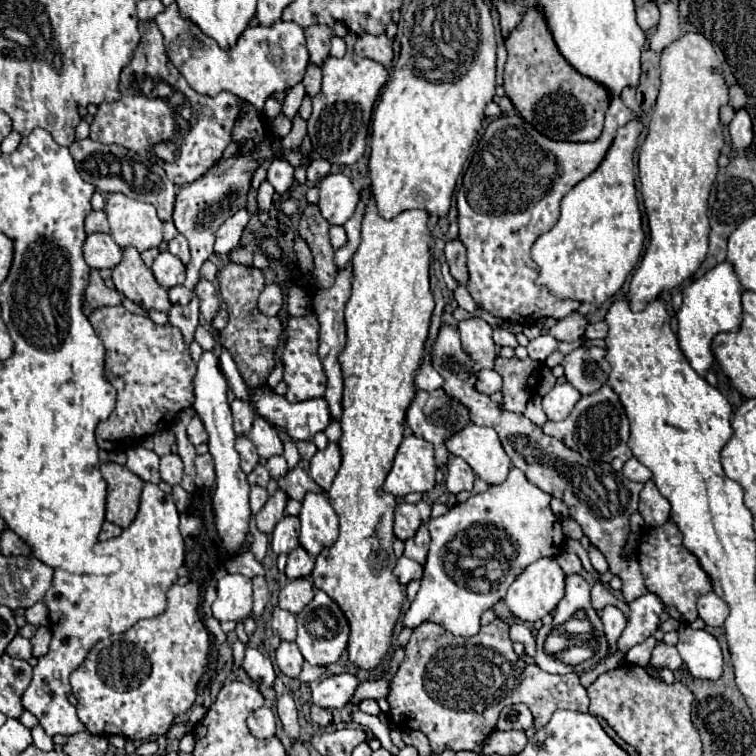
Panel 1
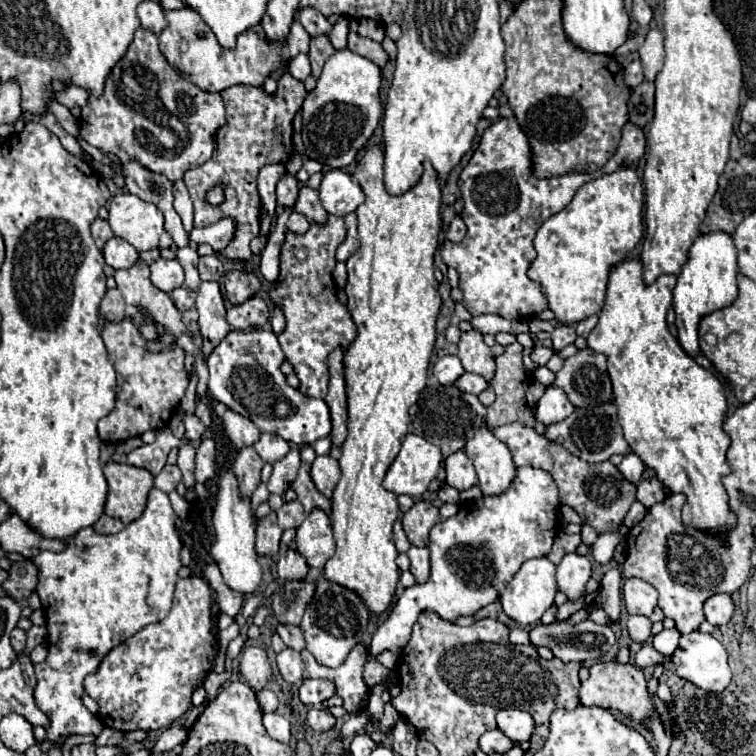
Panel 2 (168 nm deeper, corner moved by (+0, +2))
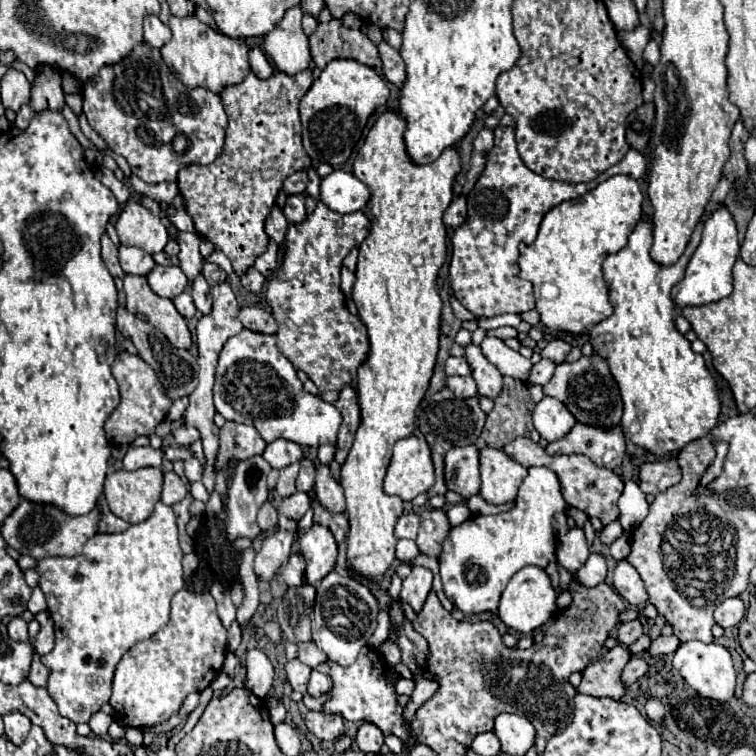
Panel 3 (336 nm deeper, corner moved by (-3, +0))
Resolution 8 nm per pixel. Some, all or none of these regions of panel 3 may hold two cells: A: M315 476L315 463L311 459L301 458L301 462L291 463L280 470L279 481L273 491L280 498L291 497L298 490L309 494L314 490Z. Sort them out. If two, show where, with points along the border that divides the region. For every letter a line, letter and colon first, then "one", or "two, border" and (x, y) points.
A: two, border (300, 462), (300, 468), (295, 480), (297, 490)

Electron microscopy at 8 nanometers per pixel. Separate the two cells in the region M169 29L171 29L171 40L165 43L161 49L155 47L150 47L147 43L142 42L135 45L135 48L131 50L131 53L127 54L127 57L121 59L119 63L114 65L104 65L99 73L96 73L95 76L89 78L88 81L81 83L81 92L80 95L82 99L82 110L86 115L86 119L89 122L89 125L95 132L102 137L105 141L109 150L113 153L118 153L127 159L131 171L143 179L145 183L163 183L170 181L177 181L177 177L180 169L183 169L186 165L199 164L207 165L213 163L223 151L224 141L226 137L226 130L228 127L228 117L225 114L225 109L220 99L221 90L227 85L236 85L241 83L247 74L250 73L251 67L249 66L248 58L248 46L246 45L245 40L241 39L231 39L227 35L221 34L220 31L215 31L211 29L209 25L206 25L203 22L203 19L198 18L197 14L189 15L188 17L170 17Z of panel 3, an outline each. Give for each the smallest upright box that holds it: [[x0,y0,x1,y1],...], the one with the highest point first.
[[161,14,250,94],[79,42,228,184]]

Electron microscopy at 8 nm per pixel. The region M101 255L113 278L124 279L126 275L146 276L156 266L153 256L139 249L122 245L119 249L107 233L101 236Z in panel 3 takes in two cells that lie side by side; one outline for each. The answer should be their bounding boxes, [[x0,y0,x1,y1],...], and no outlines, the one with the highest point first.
[[100,233,126,279],[118,245,156,276]]

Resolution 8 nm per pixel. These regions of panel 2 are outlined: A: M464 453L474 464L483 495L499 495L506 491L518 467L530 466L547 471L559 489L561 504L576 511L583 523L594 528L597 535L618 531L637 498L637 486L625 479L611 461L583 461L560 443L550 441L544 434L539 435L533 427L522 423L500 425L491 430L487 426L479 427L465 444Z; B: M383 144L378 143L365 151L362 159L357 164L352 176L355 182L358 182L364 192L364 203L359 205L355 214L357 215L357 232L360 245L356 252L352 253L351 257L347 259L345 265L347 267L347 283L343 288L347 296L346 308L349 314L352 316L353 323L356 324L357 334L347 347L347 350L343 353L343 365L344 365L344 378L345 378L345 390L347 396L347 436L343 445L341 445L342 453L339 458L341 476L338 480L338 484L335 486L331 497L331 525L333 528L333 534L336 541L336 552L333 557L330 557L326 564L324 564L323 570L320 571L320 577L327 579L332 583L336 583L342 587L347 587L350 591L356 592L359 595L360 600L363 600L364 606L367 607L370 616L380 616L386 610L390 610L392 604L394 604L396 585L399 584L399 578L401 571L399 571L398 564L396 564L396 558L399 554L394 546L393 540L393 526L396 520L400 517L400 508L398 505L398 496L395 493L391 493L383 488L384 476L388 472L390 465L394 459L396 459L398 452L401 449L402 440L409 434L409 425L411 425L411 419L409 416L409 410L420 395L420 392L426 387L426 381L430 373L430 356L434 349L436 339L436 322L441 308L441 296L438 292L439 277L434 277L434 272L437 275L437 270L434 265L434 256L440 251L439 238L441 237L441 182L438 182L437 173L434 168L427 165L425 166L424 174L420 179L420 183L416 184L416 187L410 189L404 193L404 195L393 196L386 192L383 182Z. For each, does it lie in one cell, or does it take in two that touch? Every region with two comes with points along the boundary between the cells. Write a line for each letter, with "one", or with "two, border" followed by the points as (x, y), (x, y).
A: two, border (491, 430), (506, 445), (516, 468)
B: one

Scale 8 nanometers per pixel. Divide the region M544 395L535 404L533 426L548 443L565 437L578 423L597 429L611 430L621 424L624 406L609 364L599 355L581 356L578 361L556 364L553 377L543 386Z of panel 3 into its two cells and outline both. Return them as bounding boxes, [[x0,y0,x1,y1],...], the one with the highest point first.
[[543,355,624,430],[532,396,576,443]]

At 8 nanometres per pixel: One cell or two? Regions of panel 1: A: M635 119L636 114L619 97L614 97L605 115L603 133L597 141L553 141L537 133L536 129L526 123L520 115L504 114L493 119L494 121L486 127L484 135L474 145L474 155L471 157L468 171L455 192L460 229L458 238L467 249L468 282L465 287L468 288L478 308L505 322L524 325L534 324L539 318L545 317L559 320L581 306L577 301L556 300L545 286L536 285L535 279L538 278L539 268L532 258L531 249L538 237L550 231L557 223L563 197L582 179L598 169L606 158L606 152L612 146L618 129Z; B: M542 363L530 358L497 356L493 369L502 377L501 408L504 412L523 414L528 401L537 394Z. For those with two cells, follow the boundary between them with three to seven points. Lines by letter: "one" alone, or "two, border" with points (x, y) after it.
A: one
B: one

